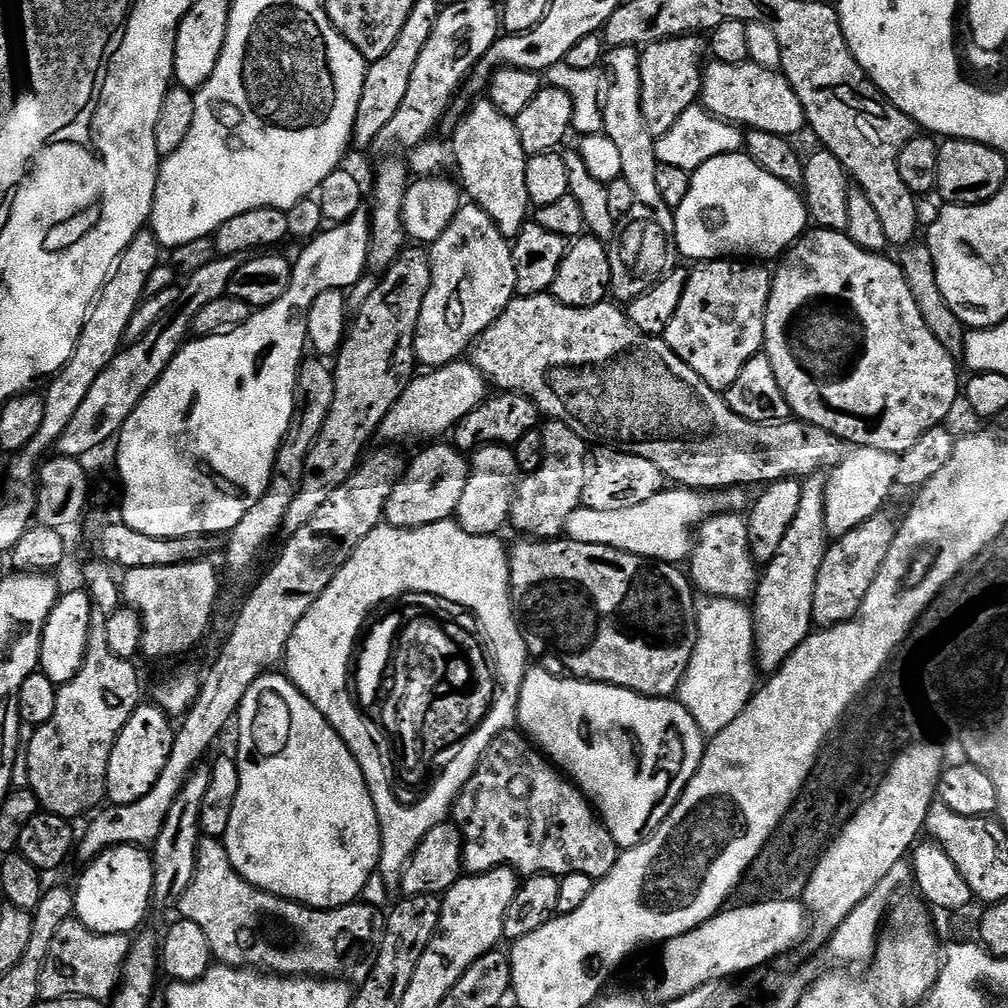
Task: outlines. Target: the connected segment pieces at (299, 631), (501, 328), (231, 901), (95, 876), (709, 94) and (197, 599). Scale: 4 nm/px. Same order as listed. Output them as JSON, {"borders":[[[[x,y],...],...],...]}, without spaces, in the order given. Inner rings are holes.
{"borders":[[[[455,519],[434,522],[421,528],[376,528],[362,538],[330,586],[326,586],[314,606],[306,610],[284,651],[282,664],[288,667],[288,679],[327,718],[342,742],[346,742],[366,778],[372,801],[390,802],[390,806],[376,813],[392,818],[392,826],[380,830],[378,865],[378,876],[392,886],[399,885],[400,876],[418,842],[426,838],[426,830],[449,819],[453,804],[476,772],[490,742],[517,723],[518,698],[524,674],[530,667],[530,645],[512,611],[508,548],[500,539],[499,535],[470,534]],[[408,588],[420,588],[420,592],[440,592],[440,596],[452,596],[452,600],[460,600],[460,604],[476,608],[476,612],[480,612],[480,620],[484,620],[484,632],[488,632],[488,644],[492,644],[496,668],[500,668],[500,700],[496,700],[492,716],[488,716],[488,720],[484,720],[484,728],[480,728],[480,732],[464,744],[464,752],[456,756],[456,764],[444,772],[444,780],[432,788],[432,796],[428,796],[420,808],[400,808],[400,804],[392,800],[392,792],[388,792],[388,748],[384,748],[380,732],[376,732],[368,720],[360,720],[360,716],[356,716],[356,708],[348,704],[348,692],[344,692],[344,664],[348,664],[348,648],[352,648],[352,636],[356,636],[356,624],[360,624],[364,608],[368,608],[368,604],[376,604],[376,600],[384,600],[384,596],[408,592]]],[[[551,294],[516,296],[508,303],[504,313],[476,339],[476,343],[470,349],[470,363],[482,373],[489,385],[496,387],[497,384],[497,389],[505,392],[521,392],[540,407],[540,411],[545,417],[560,420],[566,426],[570,426],[570,430],[574,430],[574,434],[583,436],[589,442],[597,440],[597,445],[619,448],[634,453],[638,458],[646,458],[650,462],[654,462],[654,466],[658,466],[658,470],[662,470],[664,477],[673,485],[682,488],[714,490],[712,488],[732,488],[735,484],[767,486],[777,480],[803,478],[812,476],[815,472],[831,470],[844,461],[845,441],[822,430],[822,426],[807,424],[805,420],[795,418],[779,420],[773,424],[759,424],[734,414],[734,410],[730,410],[727,399],[717,389],[702,382],[702,378],[698,378],[698,374],[694,374],[694,370],[690,370],[690,366],[686,366],[686,362],[682,362],[682,358],[678,358],[678,354],[674,354],[674,350],[670,350],[670,346],[663,338],[647,336],[644,332],[640,332],[628,321],[627,311],[623,307],[615,308],[615,306],[620,307],[615,303],[605,302],[589,308],[571,308],[558,302]]],[[[201,835],[196,851],[196,869],[190,886],[182,894],[179,915],[202,926],[213,957],[229,968],[250,968],[265,974],[297,978],[339,978],[345,982],[362,982],[372,972],[376,961],[378,937],[384,931],[382,912],[365,902],[343,904],[341,908],[308,908],[293,900],[255,888],[244,880],[230,862],[228,851],[215,836]]],[[[118,844],[106,849],[85,868],[88,869],[81,874],[80,885],[74,888],[75,919],[102,934],[135,933],[141,927],[144,915],[150,912],[152,879],[156,873],[152,869],[151,855],[143,847]]],[[[751,62],[746,64],[717,64],[709,63],[703,69],[704,82],[700,85],[700,100],[703,107],[707,108],[719,120],[726,120],[729,124],[739,126],[744,130],[769,132],[779,136],[796,138],[800,131],[805,131],[808,119],[802,110],[802,102],[798,102],[798,94],[784,77],[784,73],[775,68],[763,68]]],[[[207,559],[191,560],[184,564],[174,564],[172,566],[150,566],[147,570],[127,570],[122,576],[122,600],[127,607],[133,608],[140,616],[140,652],[148,660],[168,660],[171,656],[184,656],[191,648],[196,648],[200,644],[200,639],[208,632],[208,623],[212,620],[212,611],[216,608],[216,591],[219,590],[220,584],[216,581],[216,568],[208,564]]]]}

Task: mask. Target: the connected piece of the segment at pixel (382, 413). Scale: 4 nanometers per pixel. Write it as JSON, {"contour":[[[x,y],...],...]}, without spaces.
{"contour":[[[405,247],[397,256],[396,261],[383,273],[384,281],[377,283],[369,296],[363,297],[360,313],[355,313],[351,321],[348,335],[344,337],[344,344],[334,357],[334,402],[330,402],[330,414],[326,414],[326,422],[306,458],[306,470],[290,508],[286,510],[282,525],[285,533],[291,534],[299,530],[346,478],[353,476],[362,463],[365,455],[364,447],[371,442],[380,431],[380,424],[390,414],[394,402],[406,390],[406,386],[414,378],[418,368],[416,358],[416,327],[418,314],[422,314],[422,302],[426,298],[426,290],[432,281],[432,258],[423,247]]]}

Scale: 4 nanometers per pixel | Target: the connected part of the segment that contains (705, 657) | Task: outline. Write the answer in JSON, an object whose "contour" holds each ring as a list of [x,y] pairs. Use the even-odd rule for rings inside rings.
{"contour":[[[708,598],[696,610],[696,645],[692,647],[692,657],[684,671],[680,683],[678,699],[680,705],[694,718],[705,737],[717,736],[742,710],[752,701],[754,695],[754,629],[752,626],[751,611],[738,600],[718,600]]]}

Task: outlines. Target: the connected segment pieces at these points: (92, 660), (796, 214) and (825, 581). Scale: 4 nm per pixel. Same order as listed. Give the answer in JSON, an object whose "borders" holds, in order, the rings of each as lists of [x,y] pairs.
{"borders":[[[[93,611],[88,635],[88,649],[86,658],[82,662],[82,670],[78,670],[73,680],[57,687],[58,706],[54,706],[54,715],[50,717],[50,722],[46,722],[41,728],[31,733],[32,741],[26,744],[27,787],[32,789],[43,811],[58,814],[69,822],[75,821],[75,816],[86,815],[87,817],[95,813],[105,803],[108,795],[108,767],[110,766],[110,754],[114,750],[114,742],[122,726],[130,722],[130,714],[134,714],[134,710],[142,703],[140,676],[135,668],[137,665],[131,660],[118,659],[110,650],[110,642],[106,642],[107,621],[108,617],[98,611]]],[[[743,151],[728,152],[725,156],[710,158],[701,168],[692,173],[690,194],[686,202],[674,209],[676,218],[676,250],[681,257],[691,262],[707,262],[721,258],[740,258],[749,252],[749,257],[776,256],[784,253],[804,235],[810,224],[808,205],[803,195],[792,188],[782,178],[774,178],[758,162],[754,162]]],[[[881,510],[862,526],[850,530],[842,538],[832,540],[824,555],[822,570],[818,570],[818,582],[814,582],[814,602],[812,603],[812,622],[820,628],[832,628],[835,624],[845,624],[860,615],[860,607],[882,566],[886,554],[896,537],[897,521]]]]}

